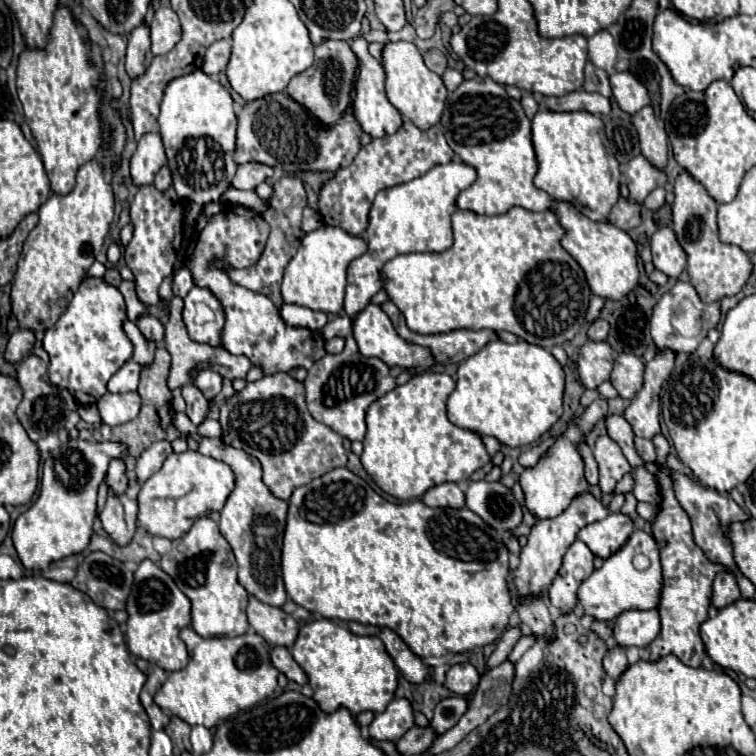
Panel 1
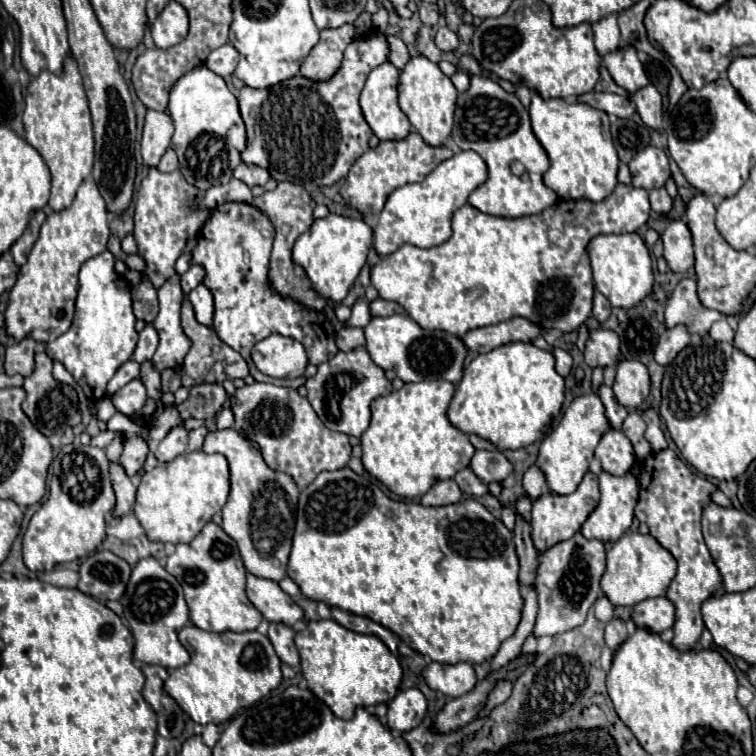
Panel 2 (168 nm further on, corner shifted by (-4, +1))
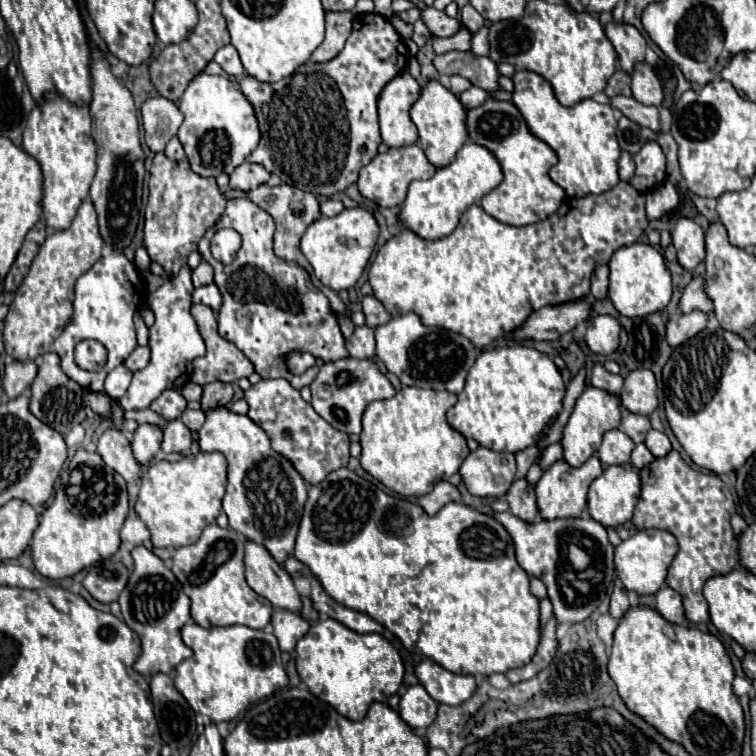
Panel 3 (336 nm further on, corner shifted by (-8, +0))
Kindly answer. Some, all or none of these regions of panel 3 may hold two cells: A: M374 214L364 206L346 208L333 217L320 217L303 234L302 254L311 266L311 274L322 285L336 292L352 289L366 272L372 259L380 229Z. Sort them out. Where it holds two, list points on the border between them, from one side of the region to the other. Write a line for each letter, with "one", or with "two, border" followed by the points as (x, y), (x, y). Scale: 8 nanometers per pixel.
A: one

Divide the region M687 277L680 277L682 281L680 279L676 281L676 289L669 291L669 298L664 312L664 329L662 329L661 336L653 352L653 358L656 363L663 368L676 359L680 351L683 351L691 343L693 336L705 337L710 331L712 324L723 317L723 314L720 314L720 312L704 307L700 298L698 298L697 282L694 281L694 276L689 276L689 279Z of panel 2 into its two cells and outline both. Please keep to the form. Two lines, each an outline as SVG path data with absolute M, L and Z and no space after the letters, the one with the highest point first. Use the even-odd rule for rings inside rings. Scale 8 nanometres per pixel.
M682 276L676 281L676 289L669 291L669 298L666 303L663 327L684 326L691 337L705 337L710 331L712 324L716 323L723 314L704 307L698 298L697 282L694 276Z
M684 326L662 329L661 336L653 352L656 363L663 368L670 365L680 354L680 351L683 351L691 343L691 338Z

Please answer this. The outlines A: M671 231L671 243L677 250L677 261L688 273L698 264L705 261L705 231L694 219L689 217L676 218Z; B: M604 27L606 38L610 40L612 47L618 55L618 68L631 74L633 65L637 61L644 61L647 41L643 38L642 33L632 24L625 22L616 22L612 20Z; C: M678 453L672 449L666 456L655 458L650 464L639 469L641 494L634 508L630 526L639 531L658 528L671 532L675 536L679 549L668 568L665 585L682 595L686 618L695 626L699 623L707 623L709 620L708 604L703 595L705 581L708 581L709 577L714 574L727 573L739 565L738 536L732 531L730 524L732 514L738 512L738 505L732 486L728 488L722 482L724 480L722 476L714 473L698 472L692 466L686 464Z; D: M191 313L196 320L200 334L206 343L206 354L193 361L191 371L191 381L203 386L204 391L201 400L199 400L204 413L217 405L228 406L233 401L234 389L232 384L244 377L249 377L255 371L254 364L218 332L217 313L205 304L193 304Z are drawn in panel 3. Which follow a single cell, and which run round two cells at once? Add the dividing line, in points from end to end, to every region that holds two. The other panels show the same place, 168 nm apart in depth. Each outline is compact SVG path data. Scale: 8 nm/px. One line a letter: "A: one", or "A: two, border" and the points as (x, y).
A: one
B: one
C: one
D: two, border (232, 383), (217, 380), (211, 381), (203, 387)

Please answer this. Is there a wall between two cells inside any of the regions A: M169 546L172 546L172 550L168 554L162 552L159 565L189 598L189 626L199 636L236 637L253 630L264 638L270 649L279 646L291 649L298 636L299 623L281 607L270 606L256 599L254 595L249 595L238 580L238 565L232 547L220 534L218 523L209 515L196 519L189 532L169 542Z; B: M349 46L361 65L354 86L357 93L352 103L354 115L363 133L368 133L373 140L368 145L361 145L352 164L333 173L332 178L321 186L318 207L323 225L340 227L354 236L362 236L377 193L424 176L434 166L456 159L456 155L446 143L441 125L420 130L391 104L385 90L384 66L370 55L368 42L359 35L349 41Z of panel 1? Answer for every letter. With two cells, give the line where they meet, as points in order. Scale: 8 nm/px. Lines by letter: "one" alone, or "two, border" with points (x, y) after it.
A: two, border (249, 595), (245, 611), (250, 629)
B: two, border (404, 119), (401, 126), (393, 133), (373, 139)

